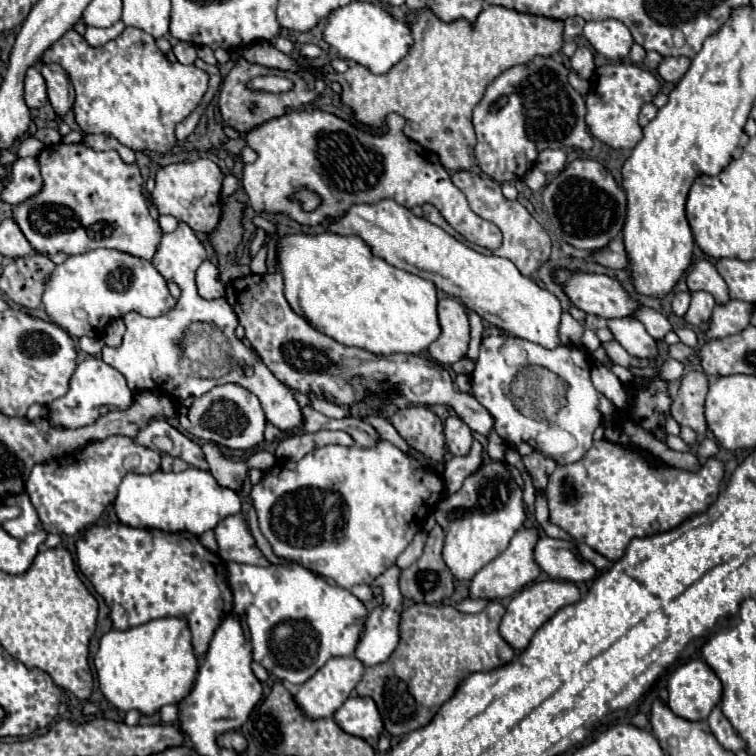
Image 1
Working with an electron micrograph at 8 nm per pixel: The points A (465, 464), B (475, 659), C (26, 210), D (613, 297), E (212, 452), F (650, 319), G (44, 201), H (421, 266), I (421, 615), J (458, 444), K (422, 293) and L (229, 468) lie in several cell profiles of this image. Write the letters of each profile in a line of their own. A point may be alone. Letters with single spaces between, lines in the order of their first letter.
A
B I
C G
D
E L
F
H
J
K

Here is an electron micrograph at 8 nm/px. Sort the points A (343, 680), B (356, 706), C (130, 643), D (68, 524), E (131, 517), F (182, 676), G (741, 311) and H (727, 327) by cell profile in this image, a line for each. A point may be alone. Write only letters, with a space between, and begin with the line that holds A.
A
B
C F
D
E
G H

